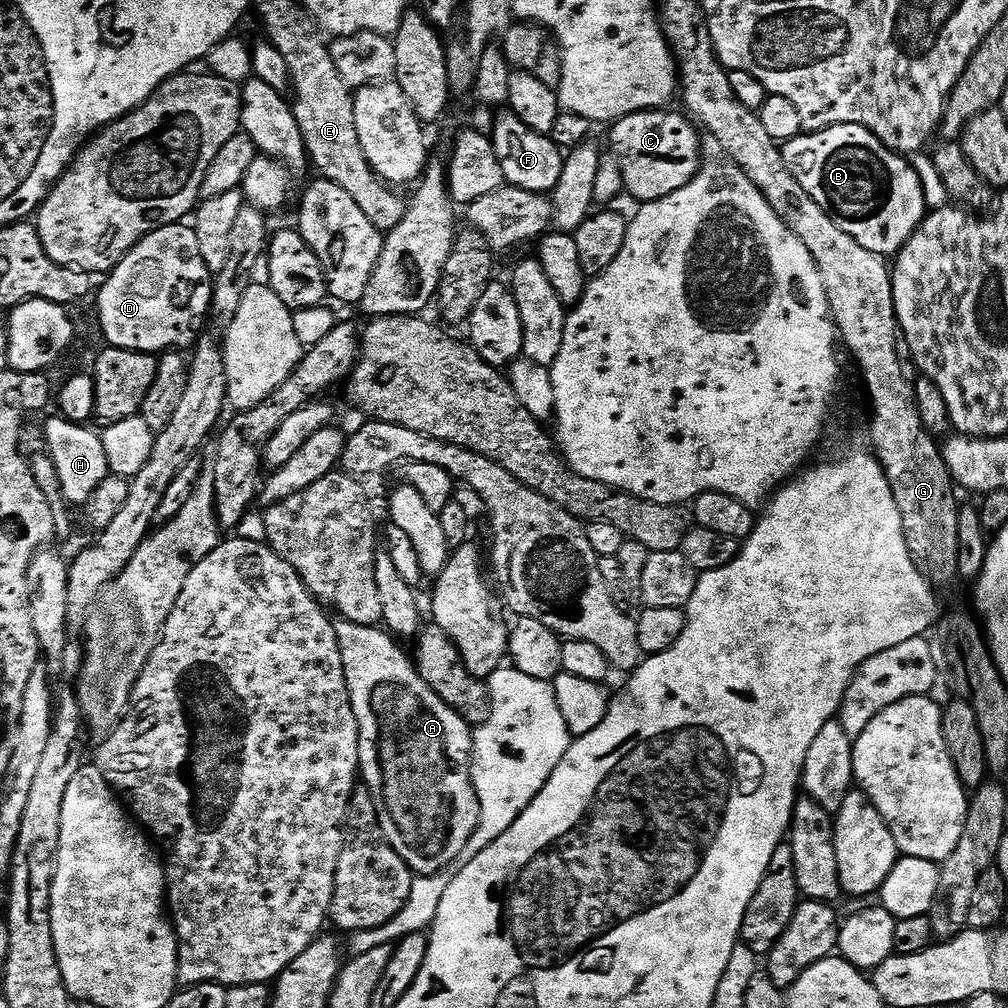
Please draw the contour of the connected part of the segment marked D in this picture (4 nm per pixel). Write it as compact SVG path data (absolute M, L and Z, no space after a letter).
M181 222L178 224L171 224L170 226L162 226L158 230L148 232L134 245L131 252L120 259L118 266L113 268L108 280L104 285L99 285L98 295L96 300L96 312L100 315L100 332L108 339L107 343L114 348L125 348L131 352L151 352L153 354L163 354L169 350L185 350L191 349L197 343L198 337L201 335L200 327L204 324L204 319L207 321L210 316L210 309L212 306L212 281L213 277L208 271L206 262L202 262L202 253L198 250L198 238L196 237L195 227L189 226L187 223Z

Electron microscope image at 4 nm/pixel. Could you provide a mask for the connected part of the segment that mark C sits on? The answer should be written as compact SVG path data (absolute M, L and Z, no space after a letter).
M672 111L631 112L611 125L610 155L618 158L625 193L640 204L674 194L674 190L690 183L702 167L702 136L685 115Z

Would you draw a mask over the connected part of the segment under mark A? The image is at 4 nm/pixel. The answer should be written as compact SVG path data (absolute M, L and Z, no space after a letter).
M337 619L335 626L342 666L346 670L346 686L350 690L354 718L358 718L359 775L363 787L374 798L378 822L390 846L394 846L413 873L433 876L451 866L458 854L462 854L480 821L478 794L472 785L473 729L422 682L413 657L409 653L407 656L383 627L358 626L342 619Z

